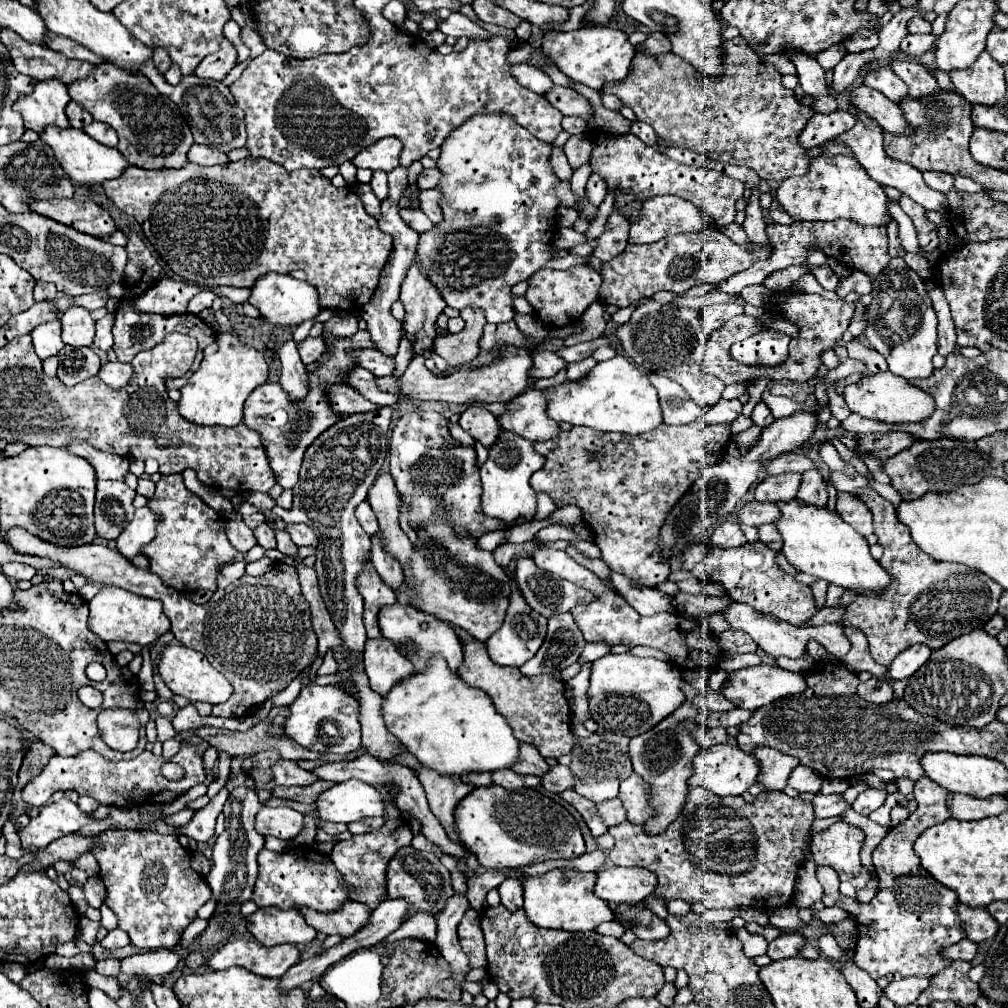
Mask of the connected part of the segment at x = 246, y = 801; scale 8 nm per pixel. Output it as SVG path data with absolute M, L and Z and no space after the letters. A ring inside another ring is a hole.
M249 780L247 786L235 788L225 802L223 814L227 820L227 828L213 846L213 866L211 866L211 872L205 876L209 888L213 892L213 898L217 900L217 906L209 918L209 926L197 938L197 944L205 946L207 950L215 948L217 944L225 944L233 936L235 926L241 918L241 904L245 900L251 900L253 886L257 880L257 852L265 844L263 836L255 830L255 816L261 810L261 806L263 804L259 802L257 794L255 794L253 780Z

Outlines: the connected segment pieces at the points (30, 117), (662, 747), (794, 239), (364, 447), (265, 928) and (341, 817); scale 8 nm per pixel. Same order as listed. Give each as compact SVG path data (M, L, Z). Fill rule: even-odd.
M45 80L35 84L33 94L21 96L17 104L13 104L13 110L23 116L25 128L41 134L51 124L69 128L69 118L65 114L65 106L69 100L71 98L65 84L61 84L59 80Z
M687 672L687 678L683 682L685 682L683 692L687 694L685 702L673 714L669 714L665 720L661 720L655 728L631 738L631 744L629 744L629 758L633 764L633 772L637 772L649 784L653 784L653 806L657 808L659 814L653 820L647 820L643 824L645 830L649 830L651 834L661 834L667 828L667 824L673 822L677 818L677 814L681 812L681 808L685 804L685 796L689 792L687 780L693 774L693 758L701 750L693 736L693 730L701 726L699 716L703 714L693 704L693 700L697 696L701 696L701 690L695 688L697 672Z
M833 220L833 222L795 222L791 226L771 224L767 226L769 242L773 244L773 256L767 262L753 264L753 268L743 270L715 286L717 292L725 294L739 294L749 284L761 284L765 276L769 276L775 270L793 266L793 264L805 264L807 262L807 250L809 246L817 246L827 256L843 262L849 268L865 270L871 278L883 272L883 268L889 264L887 256L887 230L885 228L861 228L859 224L849 224L847 220Z
M379 408L377 412L347 416L333 428L325 430L305 452L299 480L293 488L291 512L281 514L289 522L305 522L317 532L317 580L323 602L335 622L347 652L363 652L365 626L363 626L363 598L357 590L357 576L369 562L371 536L359 526L355 508L367 498L367 490L379 474L385 450L387 430L391 422L391 408Z
M259 908L247 920L249 932L265 946L279 944L307 944L317 936L299 910Z
M347 780L325 790L317 800L317 808L323 820L351 824L369 816L383 816L387 800L371 784Z

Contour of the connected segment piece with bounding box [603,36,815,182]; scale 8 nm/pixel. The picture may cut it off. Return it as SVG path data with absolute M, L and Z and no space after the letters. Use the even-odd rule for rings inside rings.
M741 36L723 42L725 48L725 76L721 80L697 80L693 76L693 68L685 64L675 54L659 54L659 56L645 56L643 52L637 52L629 76L621 82L609 82L603 86L603 92L615 94L625 106L629 106L637 120L647 122L655 134L665 140L667 146L679 146L689 148L697 154L703 154L715 162L725 164L739 164L747 166L757 172L763 180L775 180L781 182L791 176L807 174L813 158L807 156L807 150L799 144L799 134L805 128L807 120L815 113L809 106L803 106L797 102L797 96L793 90L787 90L781 84L781 74L775 66L767 66L755 52L745 44Z

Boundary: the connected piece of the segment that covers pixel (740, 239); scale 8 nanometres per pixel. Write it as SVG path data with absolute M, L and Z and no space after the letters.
M731 222L731 224L723 226L721 232L723 232L725 236L729 236L729 238L731 238L733 242L737 242L737 244L745 244L745 242L747 242L747 236L745 236L745 230L743 230L743 224Z

